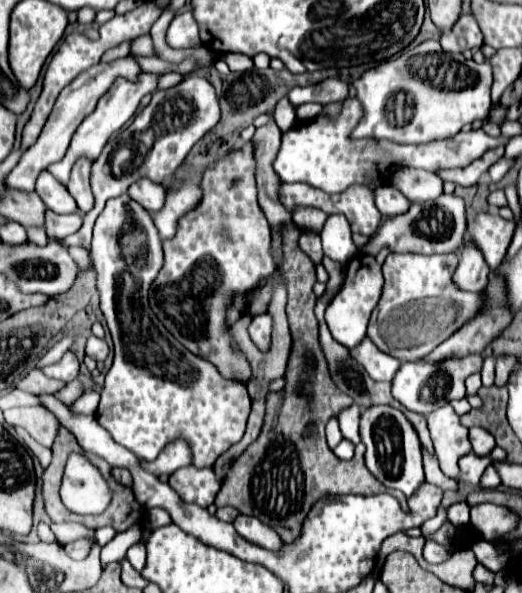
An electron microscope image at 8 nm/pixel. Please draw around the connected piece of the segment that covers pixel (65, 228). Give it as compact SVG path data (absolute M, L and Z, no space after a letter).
M45 211L45 231L47 237L57 237L63 239L71 233L75 233L81 227L83 219L79 213L67 213L67 215L57 215L53 211Z

